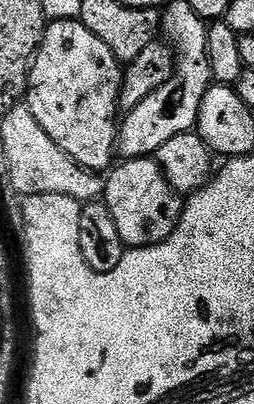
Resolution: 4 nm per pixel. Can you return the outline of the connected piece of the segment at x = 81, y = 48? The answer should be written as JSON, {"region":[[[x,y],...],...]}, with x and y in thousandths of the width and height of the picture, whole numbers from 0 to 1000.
{"region":[[[315,47],[213,50],[181,67],[177,92],[146,116],[146,134],[114,173],[114,223],[98,233],[94,255],[232,371],[272,384],[311,413],[354,426],[409,428],[449,403],[445,376],[453,386],[469,366],[480,186],[480,151],[429,121],[421,104],[374,94],[374,84],[358,84],[358,74],[343,74]]]}

